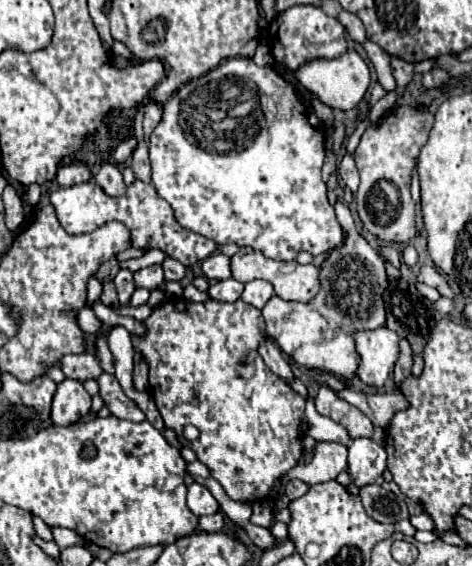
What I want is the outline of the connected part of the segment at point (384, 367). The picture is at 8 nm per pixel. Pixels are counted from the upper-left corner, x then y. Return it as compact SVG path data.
M389 328L365 330L355 338L357 350L361 356L361 364L357 376L363 384L373 388L383 388L389 376L393 374L393 366L399 358L399 336Z

